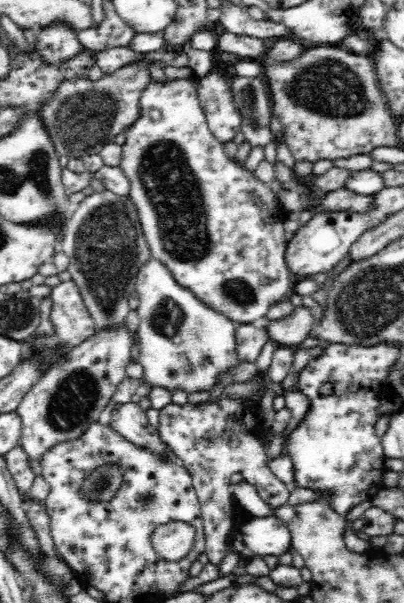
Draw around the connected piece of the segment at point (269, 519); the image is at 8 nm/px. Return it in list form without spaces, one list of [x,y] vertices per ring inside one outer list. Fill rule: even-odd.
[[[275,515],[265,517],[249,517],[241,528],[243,542],[256,555],[279,557],[289,552],[291,532]]]

